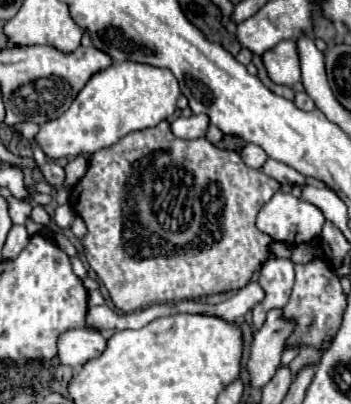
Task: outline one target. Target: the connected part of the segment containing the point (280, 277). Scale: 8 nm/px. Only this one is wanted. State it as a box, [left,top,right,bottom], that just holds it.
[252,259,294,331]

